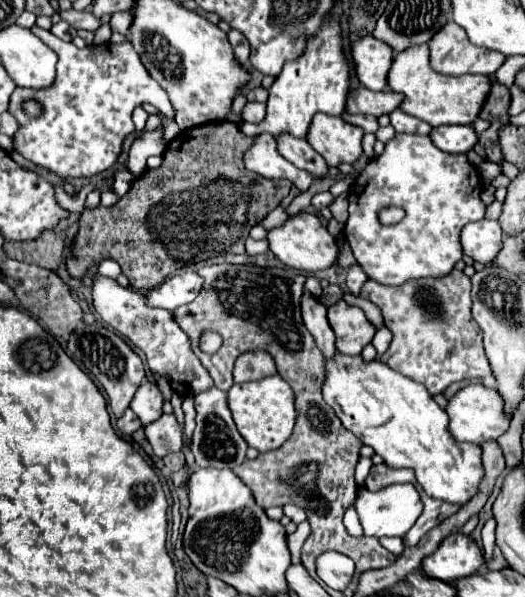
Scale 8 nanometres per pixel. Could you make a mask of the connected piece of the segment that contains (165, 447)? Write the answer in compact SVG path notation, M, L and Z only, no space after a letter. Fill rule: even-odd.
M163 414L159 420L145 426L145 438L159 458L179 452L183 446L183 430L173 414Z

